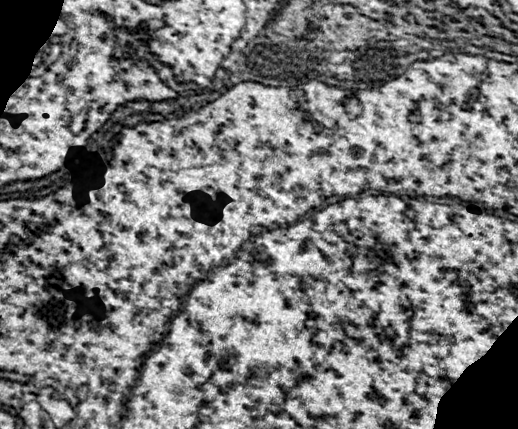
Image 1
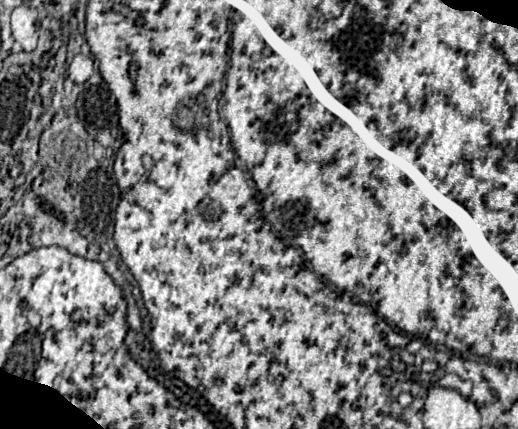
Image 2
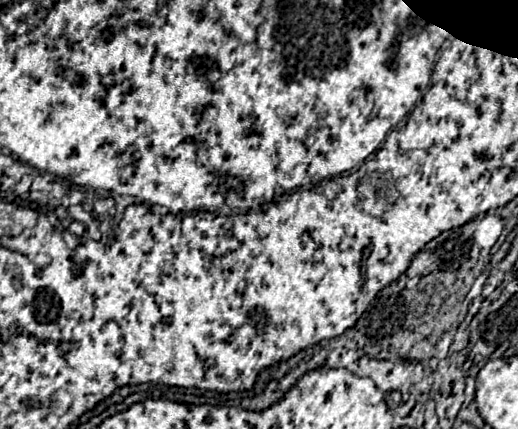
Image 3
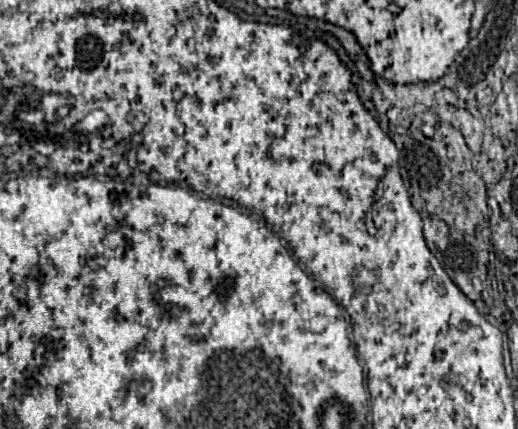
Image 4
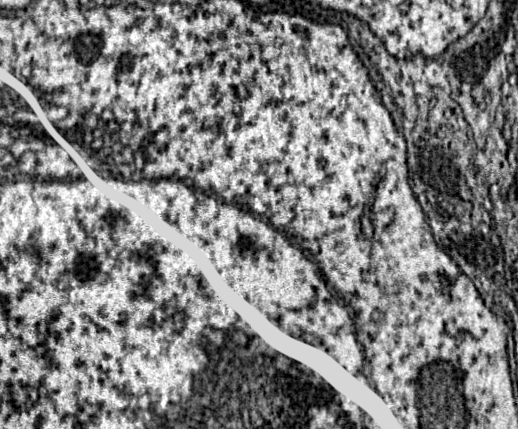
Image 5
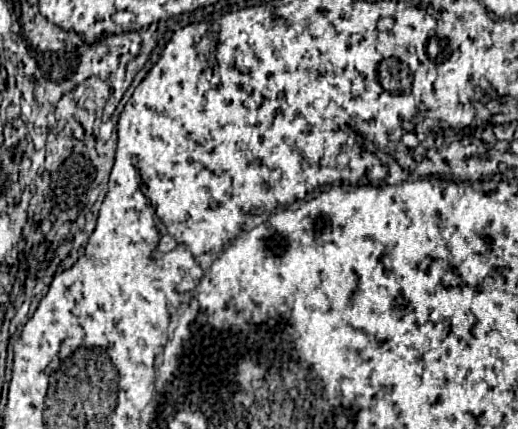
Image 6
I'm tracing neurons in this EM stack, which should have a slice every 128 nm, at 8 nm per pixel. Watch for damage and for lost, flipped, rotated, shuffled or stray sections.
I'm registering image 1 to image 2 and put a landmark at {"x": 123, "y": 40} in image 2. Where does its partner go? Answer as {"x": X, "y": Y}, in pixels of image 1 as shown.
{"x": 442, "y": 89}

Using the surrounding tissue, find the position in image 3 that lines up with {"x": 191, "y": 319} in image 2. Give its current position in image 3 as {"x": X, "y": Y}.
{"x": 231, "y": 328}

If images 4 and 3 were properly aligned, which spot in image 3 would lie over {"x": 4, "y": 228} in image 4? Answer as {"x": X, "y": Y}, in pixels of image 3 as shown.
{"x": 27, "y": 107}

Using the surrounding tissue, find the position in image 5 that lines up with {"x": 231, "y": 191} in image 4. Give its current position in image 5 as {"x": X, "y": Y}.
{"x": 234, "y": 188}

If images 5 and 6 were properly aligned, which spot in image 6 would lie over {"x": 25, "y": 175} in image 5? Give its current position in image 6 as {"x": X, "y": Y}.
{"x": 490, "y": 173}

